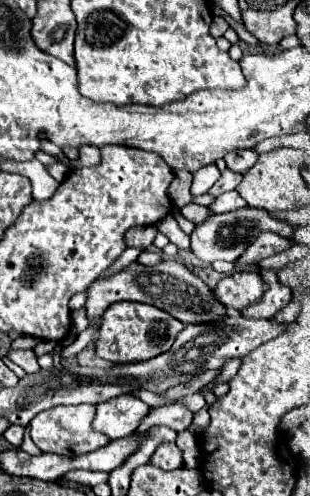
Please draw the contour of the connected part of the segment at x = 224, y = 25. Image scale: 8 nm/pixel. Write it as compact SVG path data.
M214 16L212 25L210 27L210 34L215 39L217 39L219 37L222 37L227 29L229 29L228 22L220 16Z

